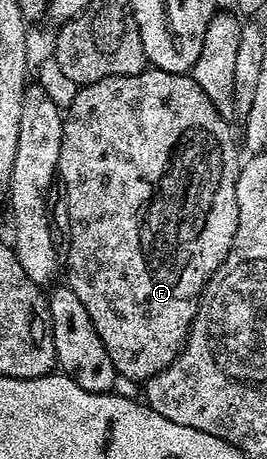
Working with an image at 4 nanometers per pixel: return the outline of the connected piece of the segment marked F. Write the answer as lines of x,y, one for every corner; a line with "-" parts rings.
147,69
135,75
104,77
95,83
79,86
75,100
65,112
63,143
60,145
57,168
57,178
60,183
62,179
62,187
66,190
66,219
70,222
70,248
64,251
64,283
72,289
72,293
76,293
76,297
80,297
84,309
88,309
88,317
92,317
92,325
96,325
96,333
100,333
100,341
104,341
108,357
112,357
115,372
121,378
123,375
126,379
145,381
172,365
190,338
190,326
198,311
202,290
232,249
238,228
236,181
240,170
240,147
238,143
234,144
230,126
228,120
214,108
212,101
208,101
204,89
196,85
193,77
189,74
164,73
157,69

